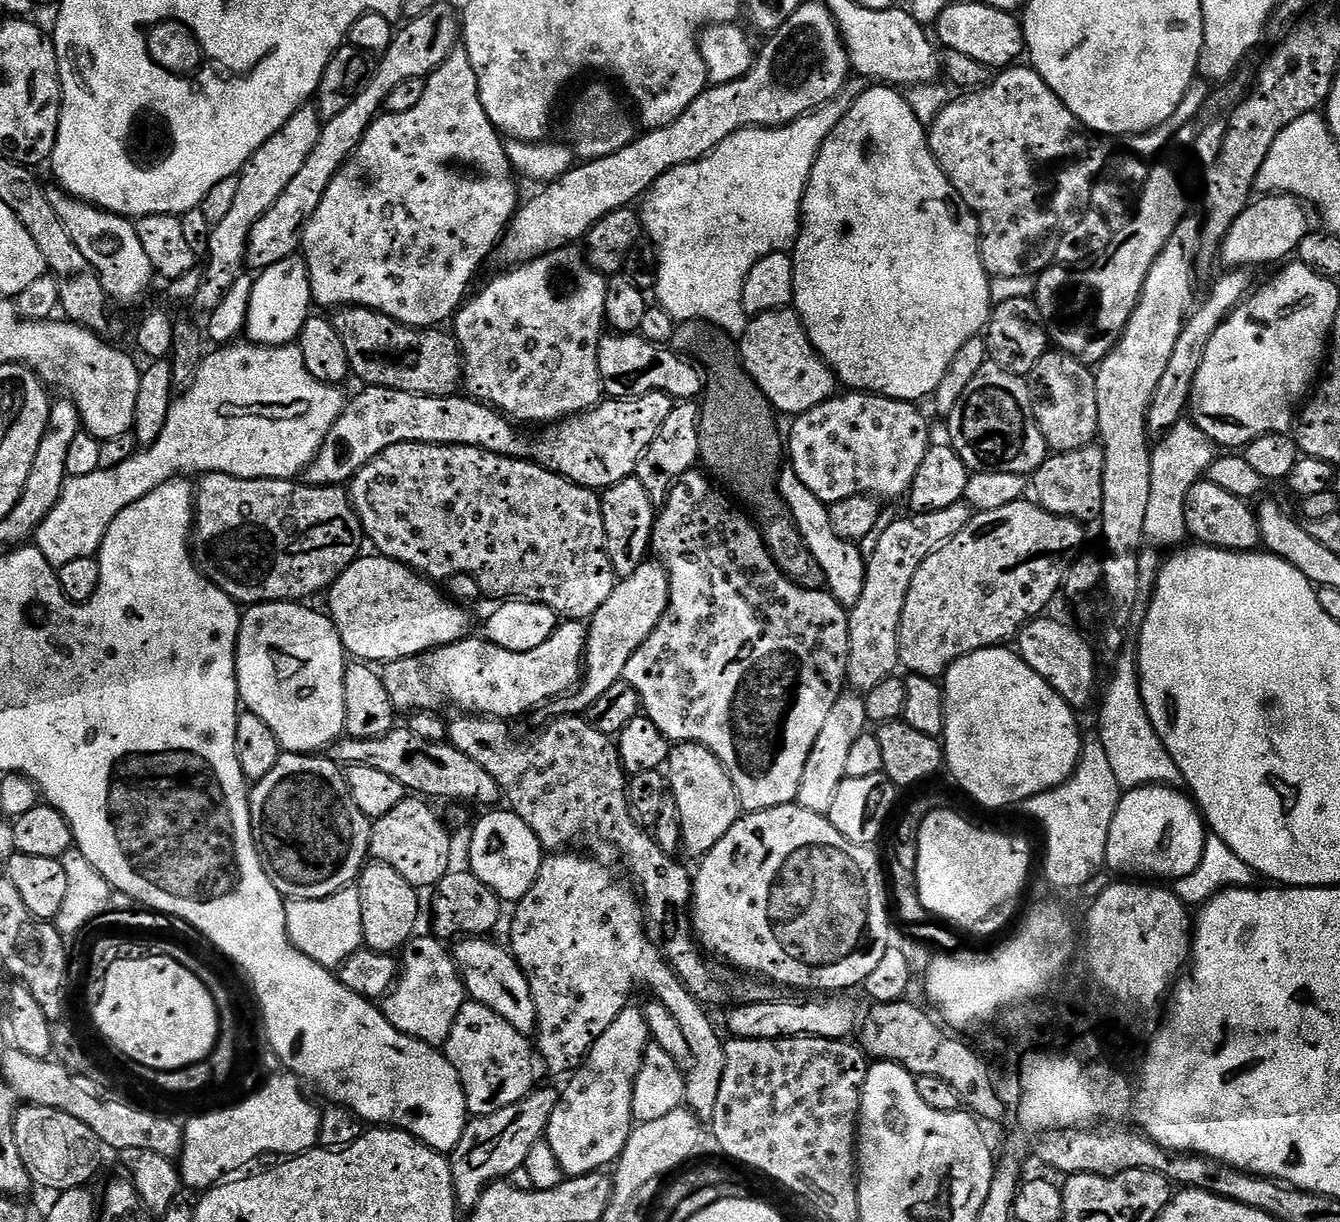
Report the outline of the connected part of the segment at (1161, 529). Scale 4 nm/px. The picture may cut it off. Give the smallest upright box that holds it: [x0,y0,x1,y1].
[1144,418,1218,549]

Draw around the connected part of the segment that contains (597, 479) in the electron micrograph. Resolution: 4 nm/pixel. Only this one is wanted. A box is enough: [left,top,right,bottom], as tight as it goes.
[306,386,674,490]

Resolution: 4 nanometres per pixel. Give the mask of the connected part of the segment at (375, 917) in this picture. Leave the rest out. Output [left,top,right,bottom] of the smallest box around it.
[354,860,421,954]

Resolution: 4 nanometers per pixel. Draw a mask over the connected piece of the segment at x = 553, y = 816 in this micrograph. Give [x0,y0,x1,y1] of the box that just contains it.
[448,714,693,916]

